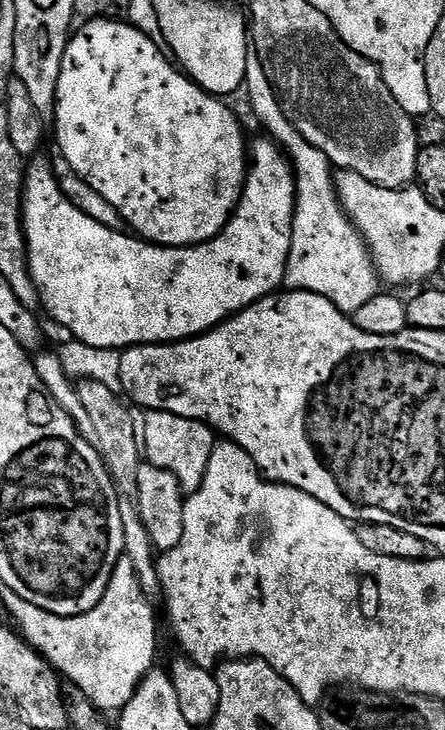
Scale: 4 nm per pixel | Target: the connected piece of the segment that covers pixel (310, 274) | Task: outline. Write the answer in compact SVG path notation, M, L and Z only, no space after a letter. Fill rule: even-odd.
M255 54L246 58L243 91L248 92L252 112L264 123L268 131L265 133L283 148L296 174L296 213L292 219L290 258L286 262L283 287L293 292L322 294L345 314L362 310L370 298L381 295L382 281L359 230L348 221L348 215L340 208L331 162L322 150L310 146L310 142L306 142L306 138L302 138L302 134L298 134L286 118L270 86L270 78L266 78L262 62L258 62Z

